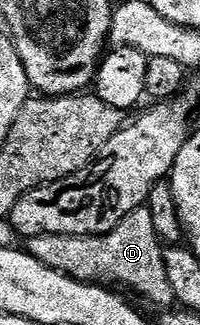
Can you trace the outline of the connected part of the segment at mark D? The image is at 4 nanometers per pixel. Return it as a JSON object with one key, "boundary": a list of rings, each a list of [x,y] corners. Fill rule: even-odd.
{"boundary":[[[147,206],[138,207],[129,217],[125,217],[108,235],[42,235],[27,239],[27,254],[45,265],[66,275],[72,275],[82,283],[116,285],[120,283],[139,295],[144,295],[155,307],[171,309],[176,306],[173,284],[165,274],[165,247],[159,234],[153,229],[153,213]]]}

